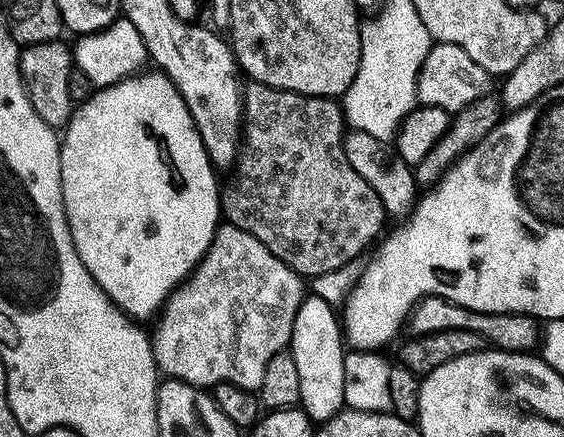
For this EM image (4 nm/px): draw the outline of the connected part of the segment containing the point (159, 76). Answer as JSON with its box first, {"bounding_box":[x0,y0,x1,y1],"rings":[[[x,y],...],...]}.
{"bounding_box":[60,71,222,271],"rings":[[[161,71],[155,73],[142,72],[140,75],[126,77],[116,85],[98,88],[85,102],[74,108],[67,124],[64,126],[65,137],[60,138],[61,150],[61,194],[65,204],[65,217],[69,220],[69,230],[73,236],[73,246],[83,259],[87,271],[93,269],[93,253],[109,253],[109,233],[157,233],[157,245],[193,245],[197,253],[206,253],[211,247],[213,236],[217,234],[219,222],[222,220],[221,198],[219,196],[219,181],[215,174],[215,166],[209,160],[208,152],[201,142],[199,131],[193,122],[188,107],[180,95],[180,91],[173,85],[172,80]]]}

